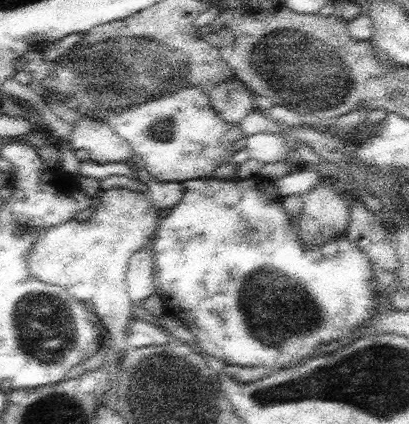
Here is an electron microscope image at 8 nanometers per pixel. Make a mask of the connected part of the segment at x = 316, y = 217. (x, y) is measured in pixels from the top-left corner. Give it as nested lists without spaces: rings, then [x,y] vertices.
[[[323,181],[303,197],[303,207],[297,220],[297,237],[305,249],[313,249],[346,235],[350,222],[350,203],[335,185]]]

